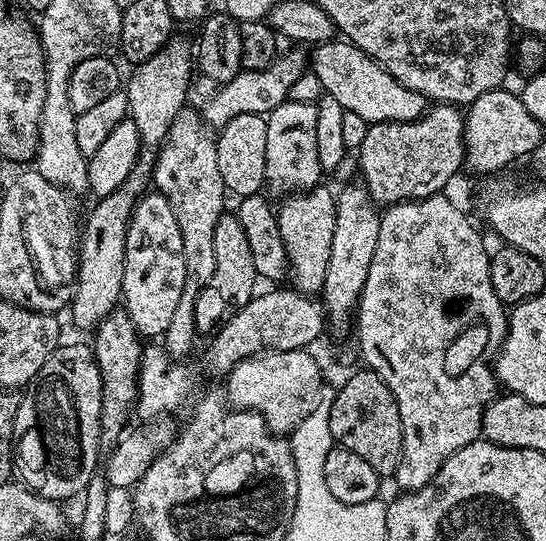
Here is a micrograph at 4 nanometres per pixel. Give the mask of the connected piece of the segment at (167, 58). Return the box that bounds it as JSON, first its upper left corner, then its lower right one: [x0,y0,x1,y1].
[67,35,195,331]

